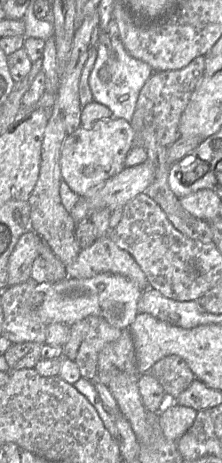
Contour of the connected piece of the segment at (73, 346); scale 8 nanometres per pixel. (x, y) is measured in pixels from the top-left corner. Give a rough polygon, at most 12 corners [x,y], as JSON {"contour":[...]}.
{"contour":[[88,316],[70,327],[63,356],[96,381],[100,351],[121,330]]}

